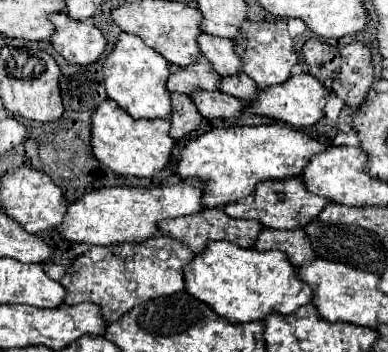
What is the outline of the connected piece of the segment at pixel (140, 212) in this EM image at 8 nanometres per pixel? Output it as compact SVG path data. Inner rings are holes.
M182 180L174 186L158 186L158 188L100 188L80 196L70 204L66 212L66 220L62 228L58 228L60 236L70 242L84 244L120 244L120 242L142 242L158 232L158 222L164 218L188 216L194 212L202 212L206 206L202 202L204 184L198 180Z

